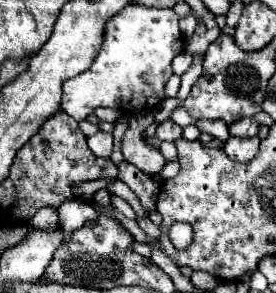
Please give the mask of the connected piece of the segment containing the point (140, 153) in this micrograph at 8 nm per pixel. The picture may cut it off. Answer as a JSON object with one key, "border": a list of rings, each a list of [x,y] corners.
{"border":[[[151,111],[140,112],[140,114],[130,114],[128,118],[130,118],[128,130],[126,130],[126,134],[122,138],[122,146],[120,146],[126,162],[134,164],[142,172],[158,174],[162,170],[162,166],[166,164],[166,160],[142,136],[142,132],[155,121],[153,113]]]}

